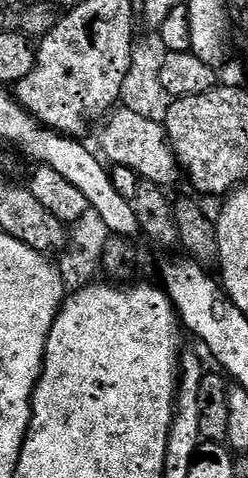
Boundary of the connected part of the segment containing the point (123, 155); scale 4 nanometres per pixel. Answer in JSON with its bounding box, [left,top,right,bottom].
[101,108,180,187]

